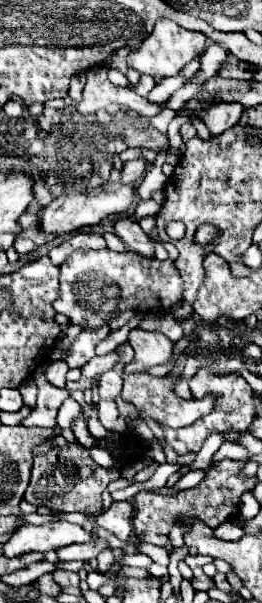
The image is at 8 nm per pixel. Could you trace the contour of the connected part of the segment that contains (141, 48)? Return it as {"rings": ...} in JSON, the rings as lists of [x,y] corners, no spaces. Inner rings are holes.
{"rings":[[[158,19],[154,31],[128,55],[128,65],[134,67],[138,73],[148,73],[154,79],[170,77],[180,73],[180,69],[198,57],[206,47],[206,37],[198,31],[188,31],[170,19]]]}

